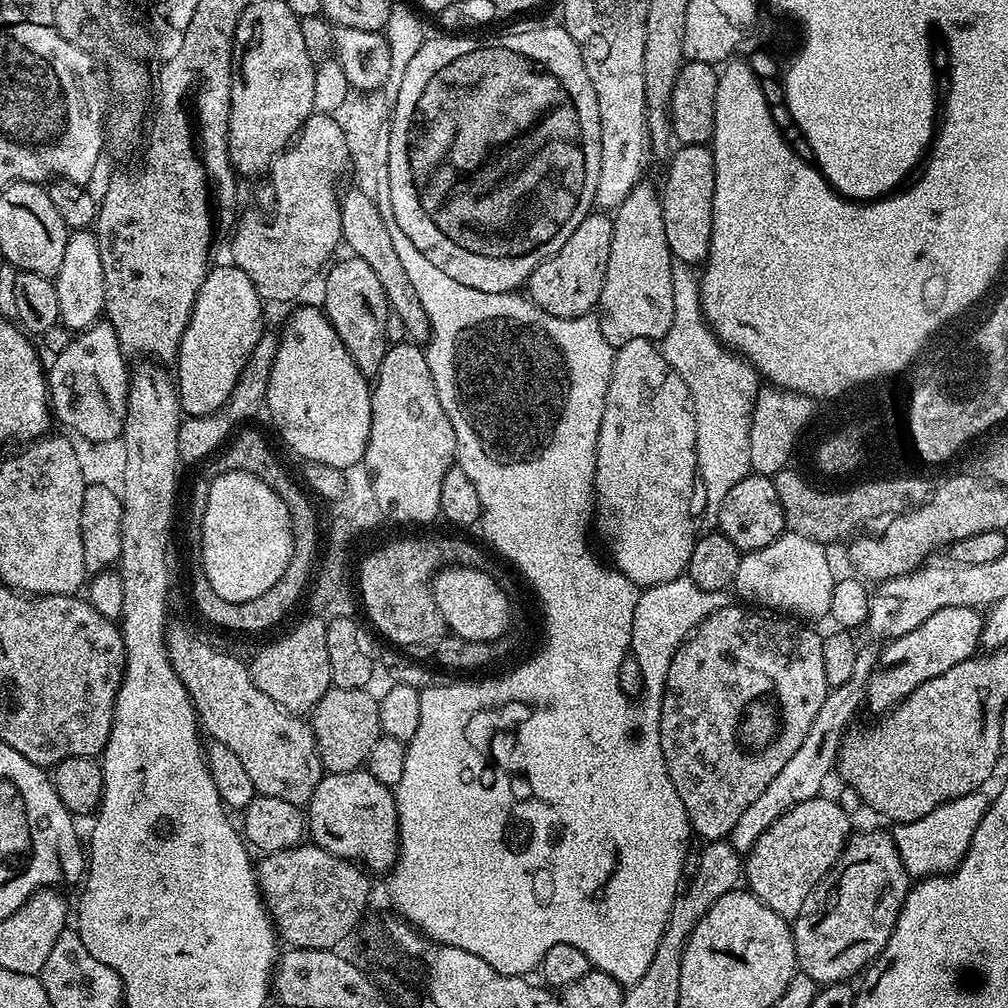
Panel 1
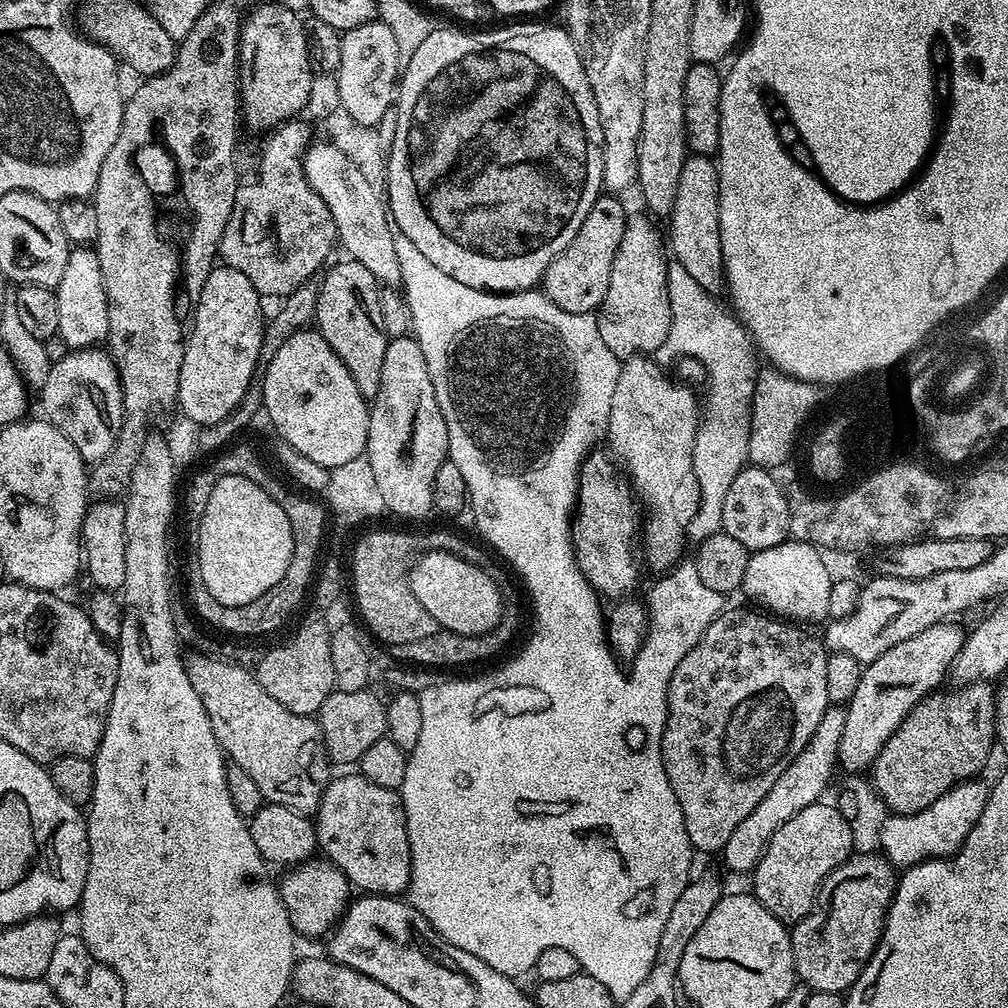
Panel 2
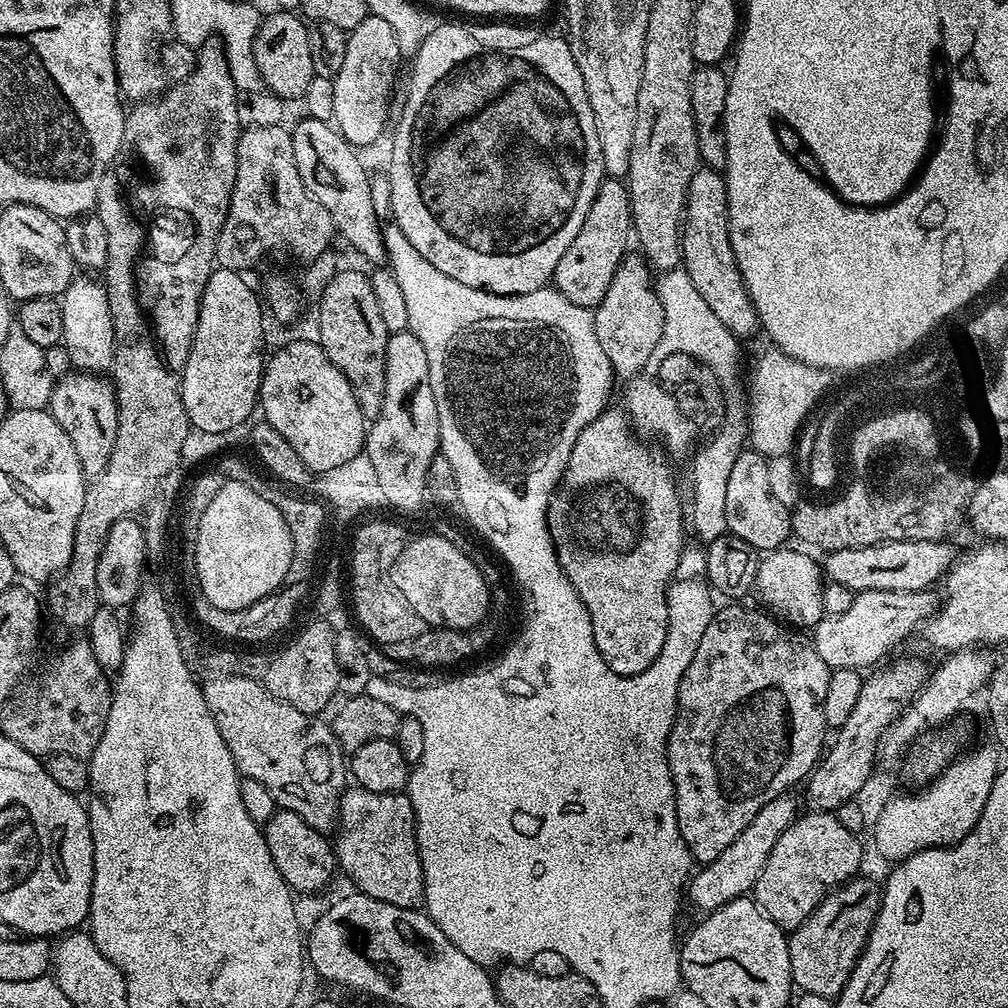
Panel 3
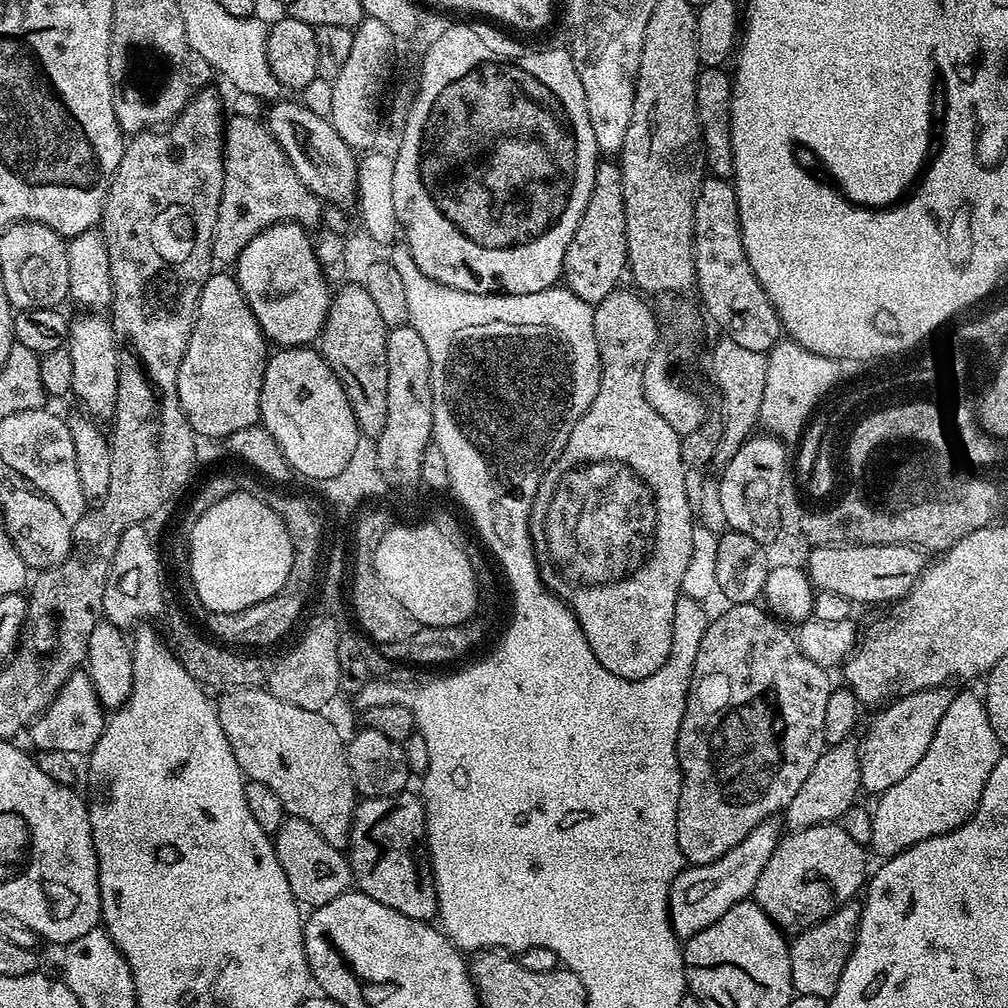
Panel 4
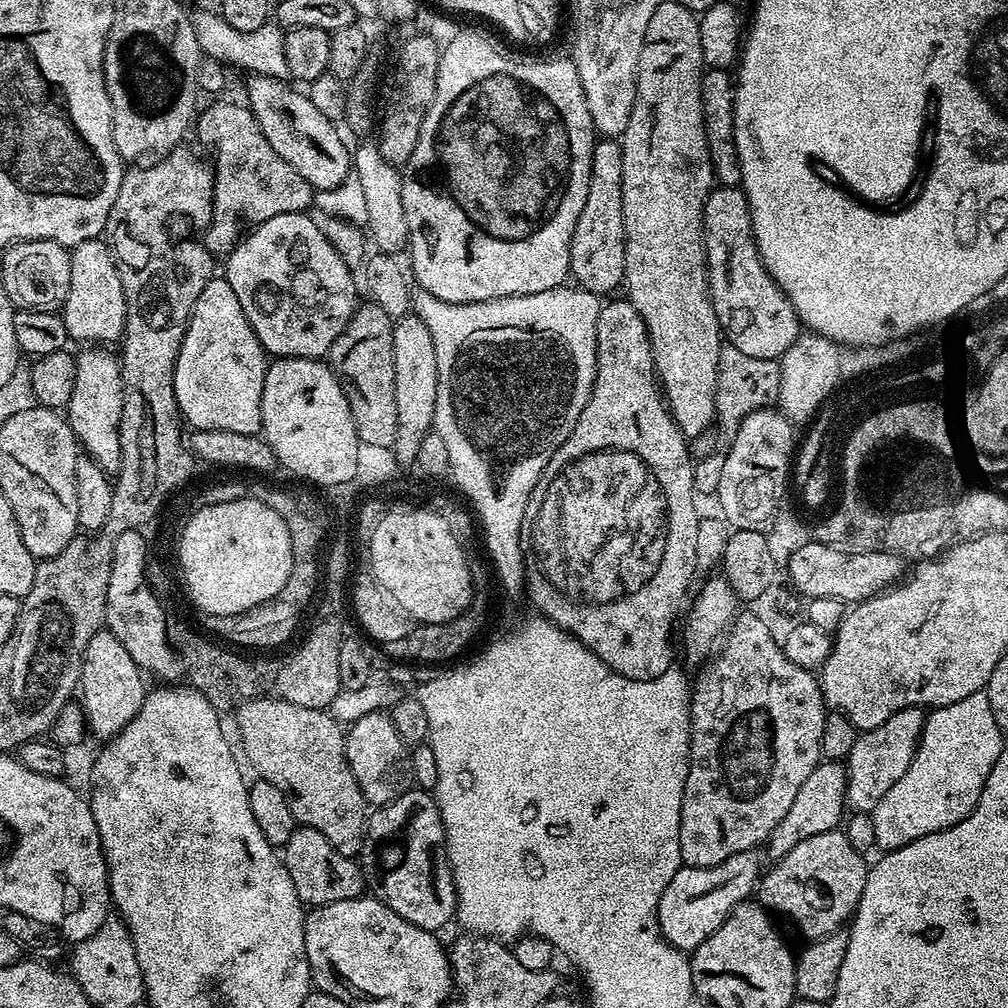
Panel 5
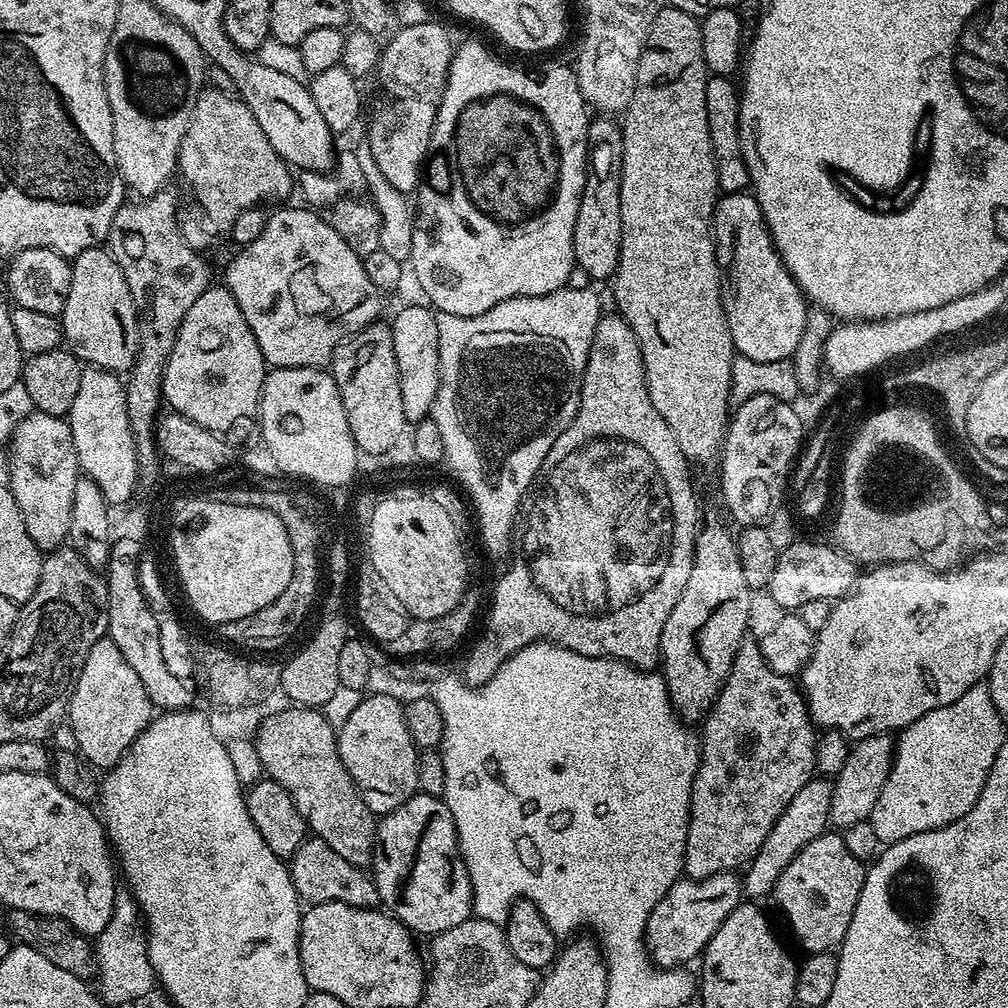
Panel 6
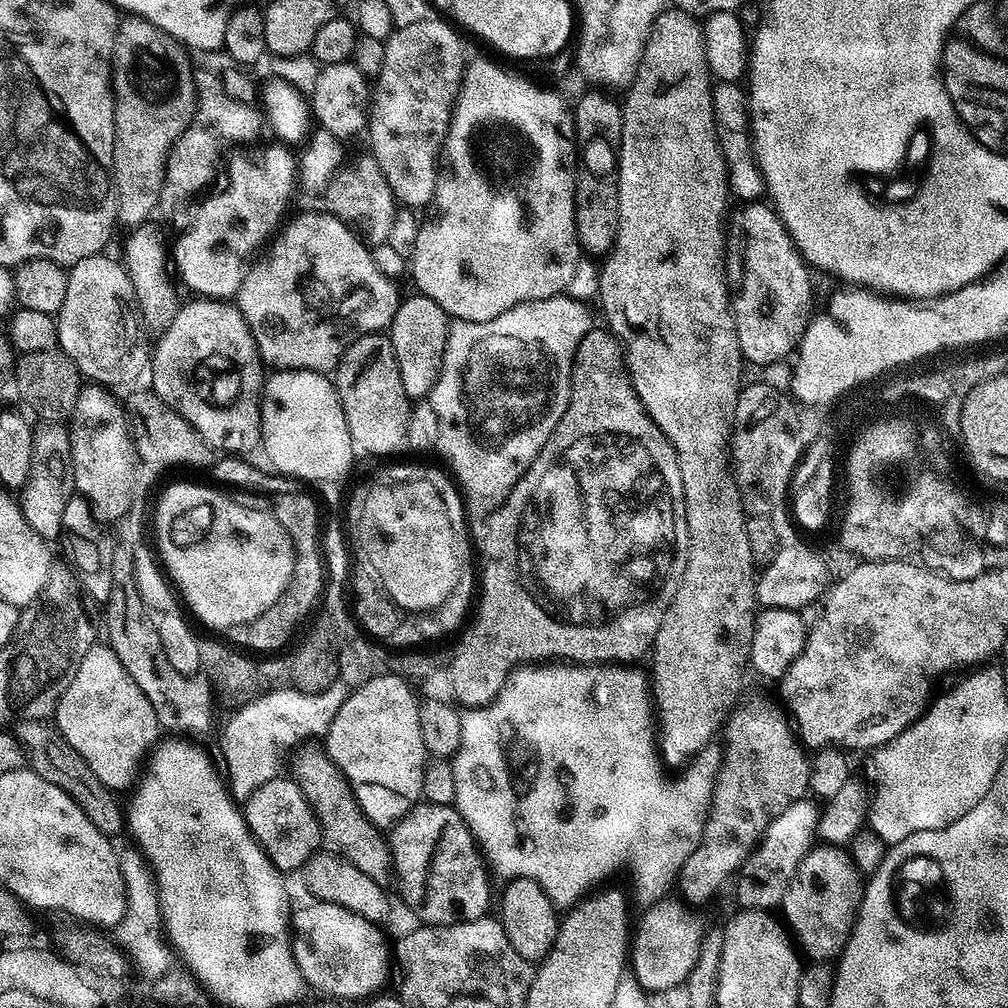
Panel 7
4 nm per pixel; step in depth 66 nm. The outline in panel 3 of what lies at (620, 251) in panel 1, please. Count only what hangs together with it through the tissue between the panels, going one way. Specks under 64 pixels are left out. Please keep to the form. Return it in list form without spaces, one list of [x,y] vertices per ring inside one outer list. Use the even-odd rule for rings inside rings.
[[[629,254],[624,257],[624,261],[618,266],[618,270],[614,274],[614,278],[610,282],[610,290],[606,290],[606,298],[602,298],[602,302],[594,310],[594,334],[598,334],[598,343],[602,345],[602,351],[605,352],[606,358],[610,358],[610,366],[613,373],[617,377],[624,376],[623,378],[635,378],[644,372],[646,362],[649,361],[650,354],[653,353],[654,346],[657,346],[658,340],[662,338],[663,328],[663,308],[662,303],[659,301],[659,296],[654,287],[654,272],[650,267],[647,260],[640,254]]]

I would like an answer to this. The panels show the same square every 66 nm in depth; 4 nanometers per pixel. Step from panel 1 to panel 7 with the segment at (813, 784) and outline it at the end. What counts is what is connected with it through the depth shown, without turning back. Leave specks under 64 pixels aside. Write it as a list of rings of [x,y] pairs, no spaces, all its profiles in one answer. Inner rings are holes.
[[[667,896],[649,905],[632,934],[630,970],[644,990],[655,994],[683,983],[693,970],[706,933],[695,909],[674,896]]]

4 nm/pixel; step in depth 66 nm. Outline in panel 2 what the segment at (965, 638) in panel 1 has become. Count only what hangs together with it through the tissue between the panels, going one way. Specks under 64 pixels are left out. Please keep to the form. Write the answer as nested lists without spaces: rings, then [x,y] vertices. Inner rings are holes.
[[[945,622],[935,624],[922,634],[914,634],[914,638],[906,638],[906,642],[898,642],[898,646],[890,646],[886,654],[874,658],[861,671],[858,690],[849,698],[846,707],[843,709],[845,714],[845,726],[842,731],[842,738],[837,750],[838,768],[841,772],[864,772],[871,769],[872,764],[878,758],[882,746],[902,726],[902,722],[914,710],[914,706],[919,704],[925,696],[933,695],[941,687],[944,676],[949,675],[952,664],[956,661],[956,656],[962,650],[964,645],[965,629],[960,629],[956,622]]]

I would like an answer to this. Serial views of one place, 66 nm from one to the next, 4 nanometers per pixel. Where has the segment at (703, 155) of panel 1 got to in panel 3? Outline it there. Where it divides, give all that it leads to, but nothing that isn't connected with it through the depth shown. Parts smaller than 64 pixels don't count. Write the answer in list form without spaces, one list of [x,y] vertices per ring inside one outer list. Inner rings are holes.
[[[699,167],[688,187],[688,201],[684,207],[684,222],[680,234],[682,267],[703,301],[714,315],[739,338],[752,336],[760,328],[760,319],[748,296],[744,279],[734,258],[728,237],[728,195],[721,173],[712,168]]]

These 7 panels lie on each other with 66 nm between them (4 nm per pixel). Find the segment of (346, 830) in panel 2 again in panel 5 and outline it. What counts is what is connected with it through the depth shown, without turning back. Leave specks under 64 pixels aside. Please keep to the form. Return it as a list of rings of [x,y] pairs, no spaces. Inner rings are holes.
[[[409,790],[373,812],[364,826],[362,849],[362,871],[371,895],[406,922],[439,933],[440,928],[453,923],[456,887],[444,850],[444,823],[435,795],[428,790]]]

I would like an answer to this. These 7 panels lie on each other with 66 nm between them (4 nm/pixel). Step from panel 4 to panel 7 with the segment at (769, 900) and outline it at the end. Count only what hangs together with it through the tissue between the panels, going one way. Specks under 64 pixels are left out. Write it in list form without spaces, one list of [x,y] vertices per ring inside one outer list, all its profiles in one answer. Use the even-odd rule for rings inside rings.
[[[821,843],[813,846],[802,858],[794,878],[786,886],[786,894],[782,901],[783,919],[794,937],[795,943],[802,949],[803,955],[812,962],[832,962],[839,957],[848,945],[852,927],[856,925],[856,916],[860,913],[860,903],[864,897],[865,881],[856,869],[856,863],[843,847]]]

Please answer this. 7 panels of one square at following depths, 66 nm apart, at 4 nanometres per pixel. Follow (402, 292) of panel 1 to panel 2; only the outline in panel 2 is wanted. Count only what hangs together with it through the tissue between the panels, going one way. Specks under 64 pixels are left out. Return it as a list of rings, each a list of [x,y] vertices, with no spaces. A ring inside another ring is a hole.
[[[324,138],[318,142],[313,141],[309,145],[304,153],[303,168],[304,176],[310,182],[311,188],[326,202],[327,209],[334,218],[337,241],[342,248],[344,246],[347,251],[345,253],[374,274],[377,283],[387,286],[389,289],[399,289],[402,266],[398,266],[398,253],[394,250],[394,238],[390,235],[391,219],[379,189],[369,184],[358,166],[340,148]]]

